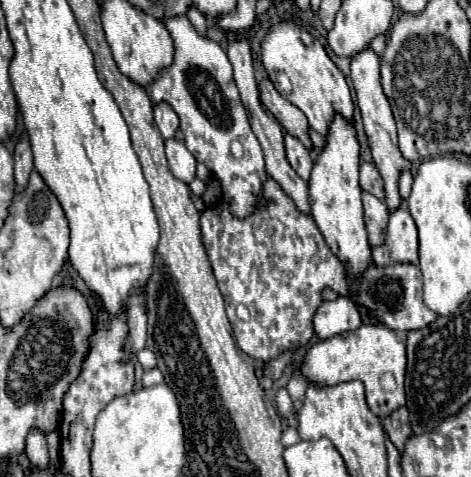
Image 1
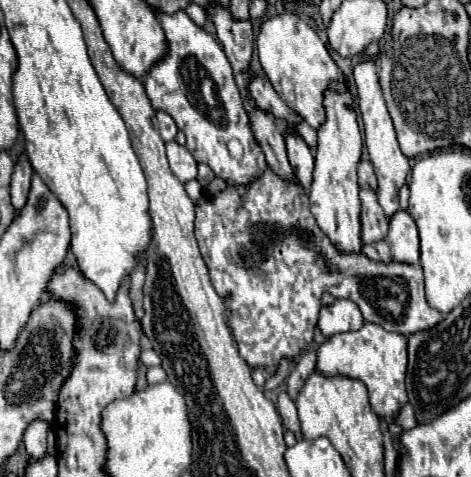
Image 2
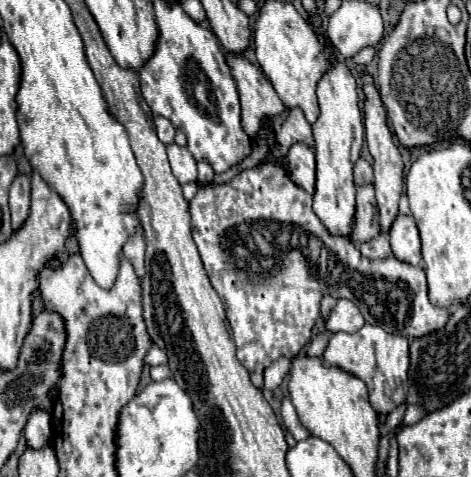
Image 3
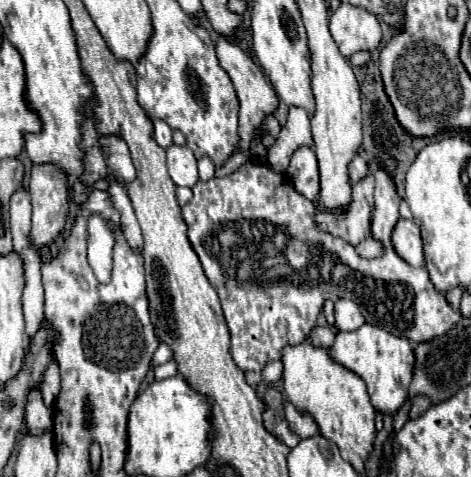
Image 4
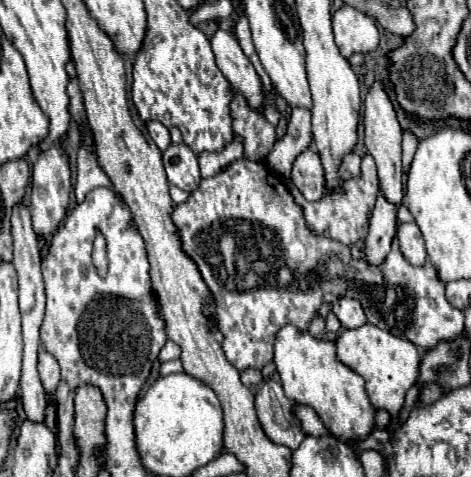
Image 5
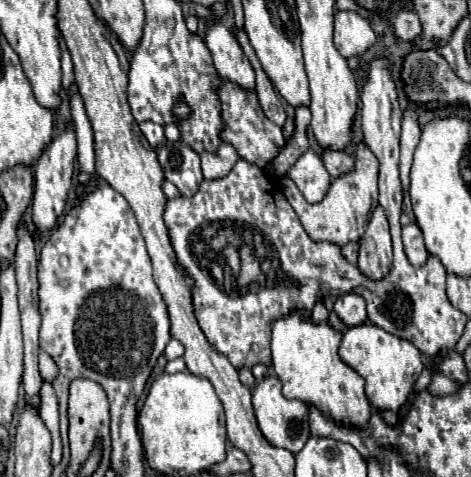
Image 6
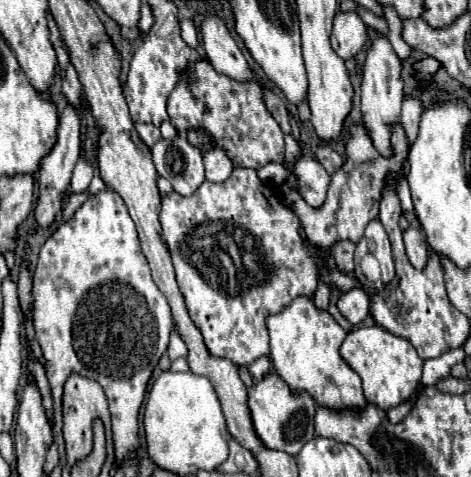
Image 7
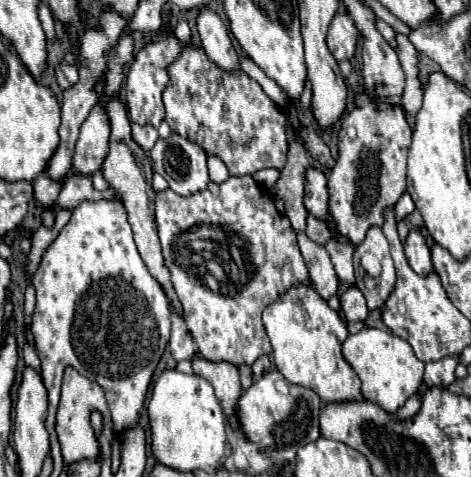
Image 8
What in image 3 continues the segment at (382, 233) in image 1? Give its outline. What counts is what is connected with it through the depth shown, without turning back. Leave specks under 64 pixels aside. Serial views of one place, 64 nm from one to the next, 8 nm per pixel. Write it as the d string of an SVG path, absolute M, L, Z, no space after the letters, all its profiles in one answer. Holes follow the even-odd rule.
M364 184L356 188L356 214L352 232L348 234L350 242L362 244L366 240L372 240L380 234L380 228L376 228L376 198L374 198L374 186Z

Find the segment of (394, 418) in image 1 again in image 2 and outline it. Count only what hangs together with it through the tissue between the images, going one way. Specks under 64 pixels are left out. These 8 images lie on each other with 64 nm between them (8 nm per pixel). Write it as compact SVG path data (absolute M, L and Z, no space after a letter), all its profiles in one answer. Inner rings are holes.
M406 404L404 408L400 408L398 424L400 424L404 430L408 430L408 428L414 428L414 426L416 426L416 414L414 414L412 404Z

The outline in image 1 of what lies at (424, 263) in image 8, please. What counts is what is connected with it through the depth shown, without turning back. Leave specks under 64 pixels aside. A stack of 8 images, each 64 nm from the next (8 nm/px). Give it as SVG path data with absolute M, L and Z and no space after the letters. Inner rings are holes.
M404 206L390 214L386 246L394 262L418 264L418 230L410 212Z

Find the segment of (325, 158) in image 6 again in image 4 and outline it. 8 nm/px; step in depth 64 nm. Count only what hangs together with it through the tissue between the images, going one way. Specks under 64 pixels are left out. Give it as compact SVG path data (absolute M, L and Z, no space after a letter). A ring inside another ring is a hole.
M356 156L356 158L348 164L348 176L350 176L350 182L352 182L352 184L354 184L356 180L362 180L362 178L366 176L366 172L368 172L366 160L360 158L360 156Z

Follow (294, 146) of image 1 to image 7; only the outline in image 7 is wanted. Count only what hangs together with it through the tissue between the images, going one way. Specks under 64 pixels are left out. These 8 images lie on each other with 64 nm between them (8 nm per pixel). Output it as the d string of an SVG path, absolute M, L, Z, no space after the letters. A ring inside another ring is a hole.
M302 156L294 168L294 174L300 184L300 196L308 206L320 208L326 200L326 190L330 184L330 174L310 156Z

